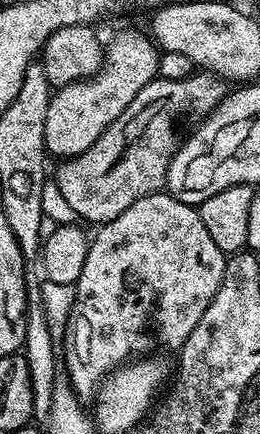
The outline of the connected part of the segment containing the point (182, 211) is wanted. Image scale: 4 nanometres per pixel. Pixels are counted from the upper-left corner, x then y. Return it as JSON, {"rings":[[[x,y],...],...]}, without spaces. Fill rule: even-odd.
{"rings":[[[165,190],[153,192],[136,202],[132,202],[132,206],[128,206],[128,210],[124,210],[124,214],[112,218],[112,222],[101,225],[95,232],[98,233],[92,236],[89,241],[87,257],[84,258],[83,272],[80,274],[77,283],[74,284],[72,314],[66,323],[66,333],[62,335],[60,341],[60,360],[63,365],[66,363],[64,375],[70,381],[71,386],[74,387],[75,396],[79,398],[90,395],[90,397],[93,397],[100,382],[105,381],[109,373],[117,371],[131,358],[142,358],[147,354],[154,354],[157,348],[181,350],[188,334],[192,334],[192,330],[196,330],[196,322],[200,322],[200,318],[204,318],[204,310],[208,310],[212,298],[216,298],[216,290],[220,290],[220,282],[224,274],[227,257],[227,253],[222,252],[220,246],[216,246],[216,242],[212,242],[197,207],[180,202]]]}

